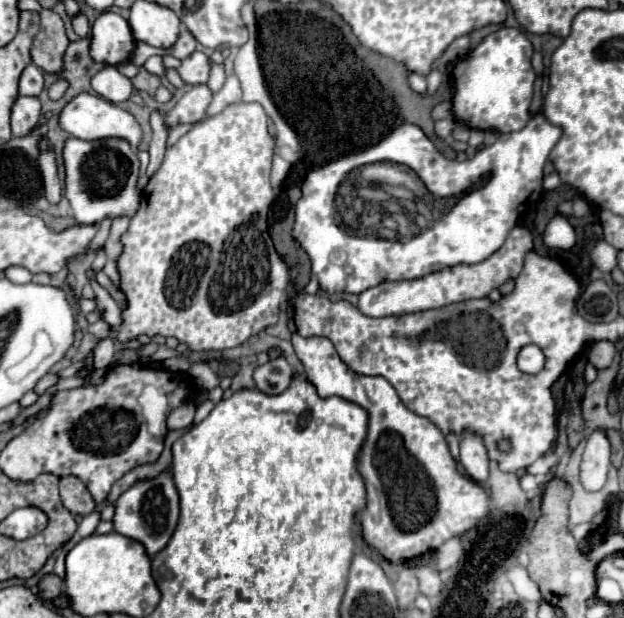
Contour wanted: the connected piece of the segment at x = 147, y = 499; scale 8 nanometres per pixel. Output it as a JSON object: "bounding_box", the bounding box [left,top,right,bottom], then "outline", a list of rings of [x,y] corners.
{"bounding_box":[113,469,179,555],"outline":[[[171,469],[161,471],[153,479],[137,481],[127,491],[123,491],[115,503],[115,517],[113,517],[115,531],[143,543],[149,555],[159,553],[167,545],[169,537],[173,535],[173,529],[177,527],[177,521],[179,521],[179,495],[173,483]]]}

